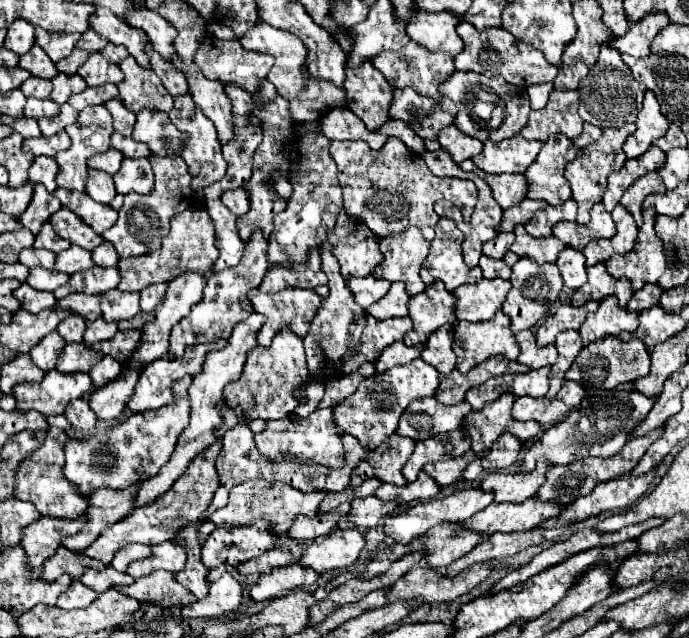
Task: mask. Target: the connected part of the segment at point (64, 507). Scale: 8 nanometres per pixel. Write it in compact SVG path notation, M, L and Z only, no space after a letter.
M51 428L47 432L45 444L35 450L35 454L27 456L21 464L19 464L19 474L15 480L15 498L19 500L29 500L37 506L37 510L43 516L57 516L57 518L79 518L87 506L89 506L89 496L81 494L79 488L69 482L63 476L63 462L65 462L65 444L71 438L59 430L59 428Z

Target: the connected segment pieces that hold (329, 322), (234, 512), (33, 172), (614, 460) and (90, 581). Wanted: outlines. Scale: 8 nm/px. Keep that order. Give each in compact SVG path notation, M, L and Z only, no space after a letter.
M317 248L321 254L321 270L329 278L329 294L323 300L323 306L319 308L319 314L315 314L309 334L303 338L305 352L307 352L307 362L309 362L309 372L319 374L323 378L329 378L329 374L337 372L337 366L343 362L343 356L347 352L357 352L361 346L361 336L365 330L365 310L355 302L351 290L345 286L345 278L341 276L339 262L335 262L335 256L325 250Z
M249 480L243 484L237 484L231 488L229 494L229 504L217 512L213 512L211 516L207 516L207 520L215 522L217 526L239 526L239 524L251 524L259 518L271 522L271 526L275 526L277 534L285 534L291 528L291 520L297 514L305 514L305 516L315 516L319 512L319 504L323 500L327 492L319 490L319 492L301 492L289 484L283 482L265 482L265 480Z
M35 156L31 168L29 168L29 182L43 184L49 192L53 192L55 186L55 174L57 174L57 162L49 156Z
M663 426L651 430L649 434L645 436L639 436L639 438L631 438L627 442L627 446L623 446L621 452L617 452L615 456L607 456L607 458L593 458L593 456L587 456L585 460L579 460L579 462L571 462L567 466L553 466L549 472L547 472L547 482L539 488L539 498L543 500L555 500L555 502L563 502L563 504L571 504L575 498L583 496L583 494L589 494L599 482L605 482L605 480L611 480L611 478L617 478L625 472L631 472L639 460L643 458L643 454L647 452L647 446L651 446L651 442L655 442L655 438L659 438L659 434L663 434Z
M107 566L105 570L95 570L95 568L85 568L85 572L81 574L79 582L83 582L85 586L93 588L97 594L103 594L105 590L113 588L113 586L121 586L121 584L131 584L133 578L129 574L117 572L111 566Z

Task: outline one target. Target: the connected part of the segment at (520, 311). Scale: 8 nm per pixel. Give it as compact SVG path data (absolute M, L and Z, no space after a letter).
M519 258L511 274L511 290L503 302L503 312L511 318L511 330L517 334L525 328L533 328L549 312L549 304L559 298L563 288L563 276L555 264L535 264L529 258Z

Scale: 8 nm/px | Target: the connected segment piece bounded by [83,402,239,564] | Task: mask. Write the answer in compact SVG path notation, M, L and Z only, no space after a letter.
M219 402L217 406L223 414L223 420L213 432L215 434L215 444L207 446L199 456L195 456L191 460L191 464L187 466L187 470L183 472L183 476L179 478L179 482L175 482L165 494L161 494L157 500L153 500L151 504L147 504L143 508L135 508L133 514L129 514L129 518L125 518L123 522L117 522L115 526L103 530L103 534L87 550L83 550L85 556L97 558L103 564L109 564L113 560L115 552L125 548L127 544L133 544L133 542L161 544L161 542L171 540L183 526L189 526L189 524L195 524L195 522L203 520L203 512L209 508L209 504L213 500L213 494L221 484L217 468L215 468L215 460L217 460L219 452L223 450L223 434L239 424L239 418L235 416L235 412L227 404Z

